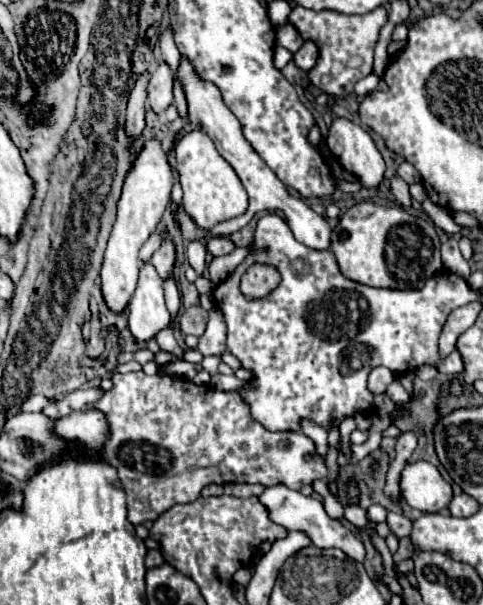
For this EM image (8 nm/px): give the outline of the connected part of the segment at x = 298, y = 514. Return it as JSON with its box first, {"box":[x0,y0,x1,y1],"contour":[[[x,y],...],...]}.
{"box":[259,483,365,561],"contour":[[[279,483],[279,485],[273,485],[273,487],[265,487],[265,491],[259,495],[259,501],[267,507],[269,519],[273,523],[277,523],[277,525],[281,525],[281,527],[285,527],[289,531],[305,531],[305,533],[309,533],[309,537],[311,537],[315,547],[319,547],[319,549],[337,547],[337,549],[345,551],[355,561],[363,561],[365,559],[365,547],[363,547],[361,539],[357,539],[347,525],[343,525],[337,519],[331,519],[325,513],[323,503],[319,499],[305,497],[303,493],[293,491],[293,489],[285,487],[283,483]]]}

